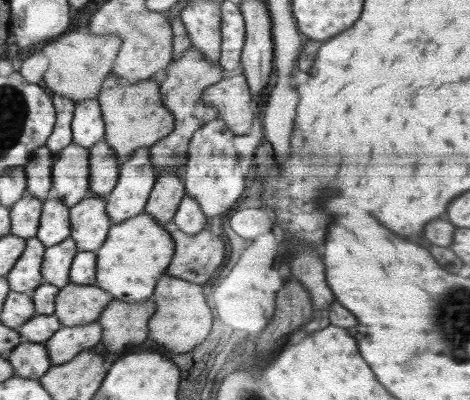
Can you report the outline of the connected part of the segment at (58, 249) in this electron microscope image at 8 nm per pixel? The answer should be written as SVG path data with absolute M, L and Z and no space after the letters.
M70 236L53 247L47 247L42 266L43 281L50 282L59 288L68 285L70 282L69 272L74 256L78 253L76 243Z

